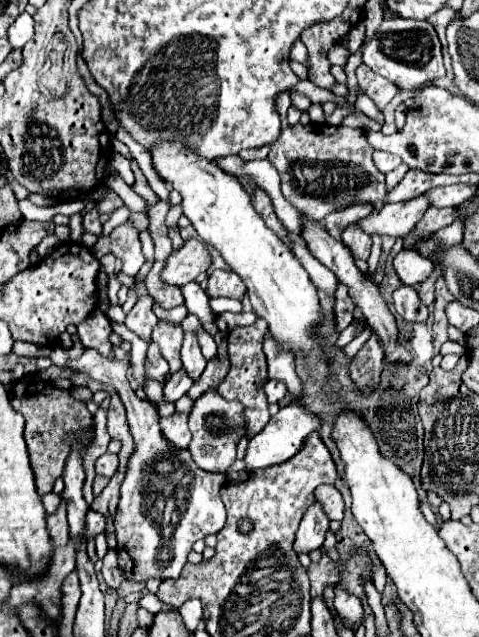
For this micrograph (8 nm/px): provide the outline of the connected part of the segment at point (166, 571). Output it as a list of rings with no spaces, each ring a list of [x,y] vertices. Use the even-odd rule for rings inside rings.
[[[85,349],[83,355],[69,363],[69,369],[87,373],[103,385],[117,389],[125,411],[127,423],[135,441],[133,455],[129,457],[125,479],[119,491],[119,507],[115,515],[117,533],[117,553],[119,569],[123,577],[131,583],[145,583],[147,579],[179,579],[181,569],[187,563],[187,555],[193,551],[193,543],[215,535],[225,525],[225,505],[221,501],[219,489],[225,485],[225,477],[219,473],[207,473],[191,459],[189,449],[173,447],[161,433],[161,415],[149,401],[141,401],[129,387],[127,373],[130,352],[125,359],[107,361],[99,357],[93,349]],[[163,461],[161,469],[155,471],[155,463]]]

